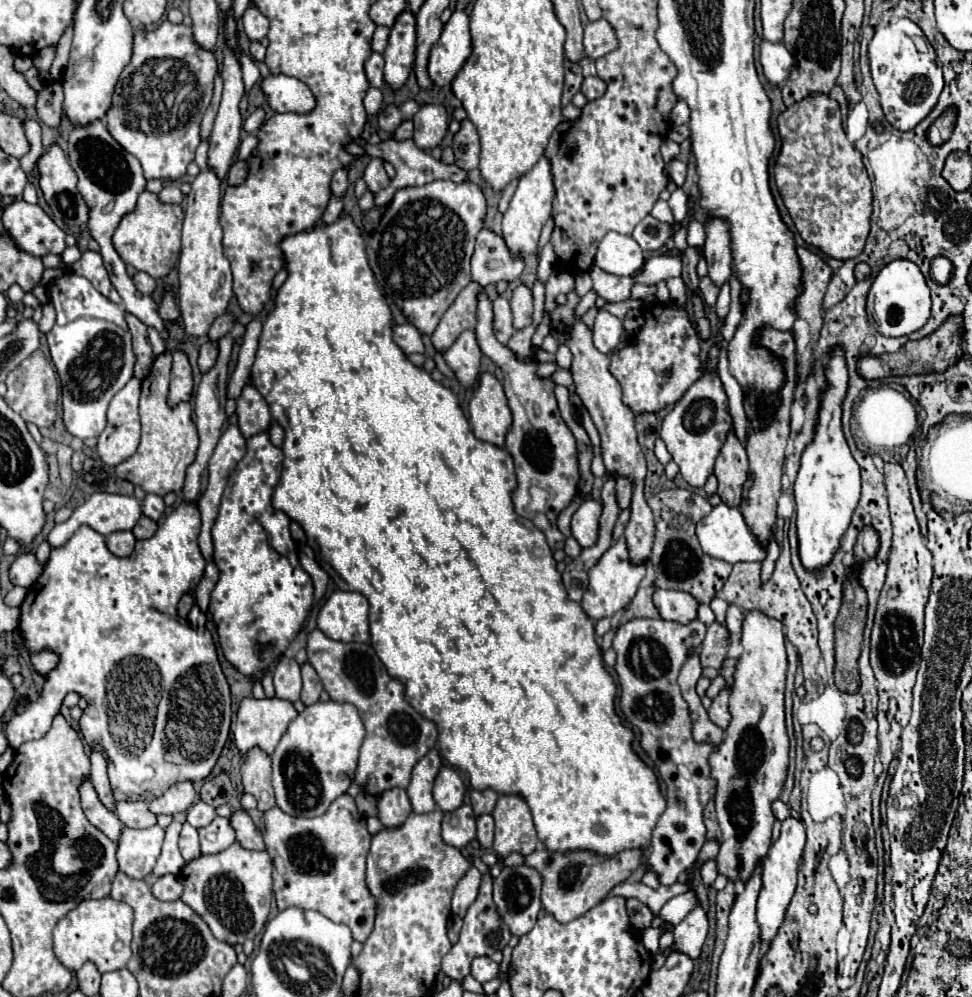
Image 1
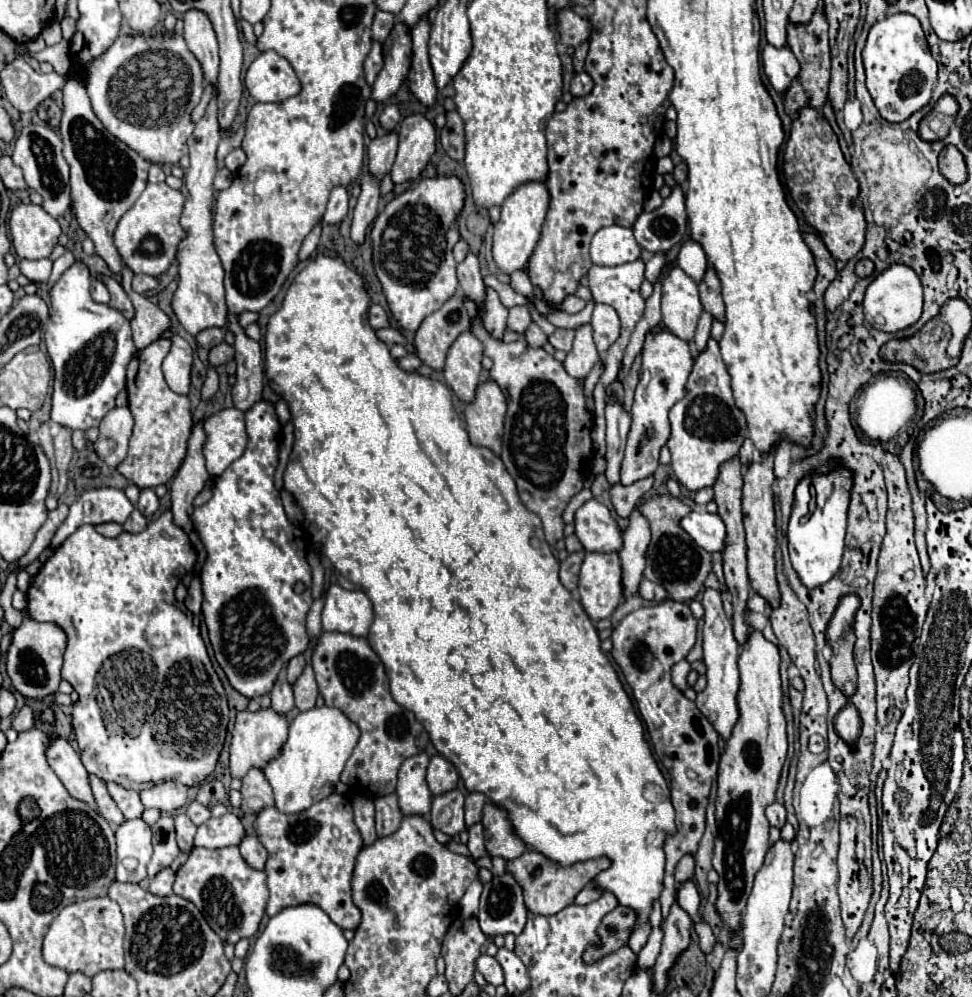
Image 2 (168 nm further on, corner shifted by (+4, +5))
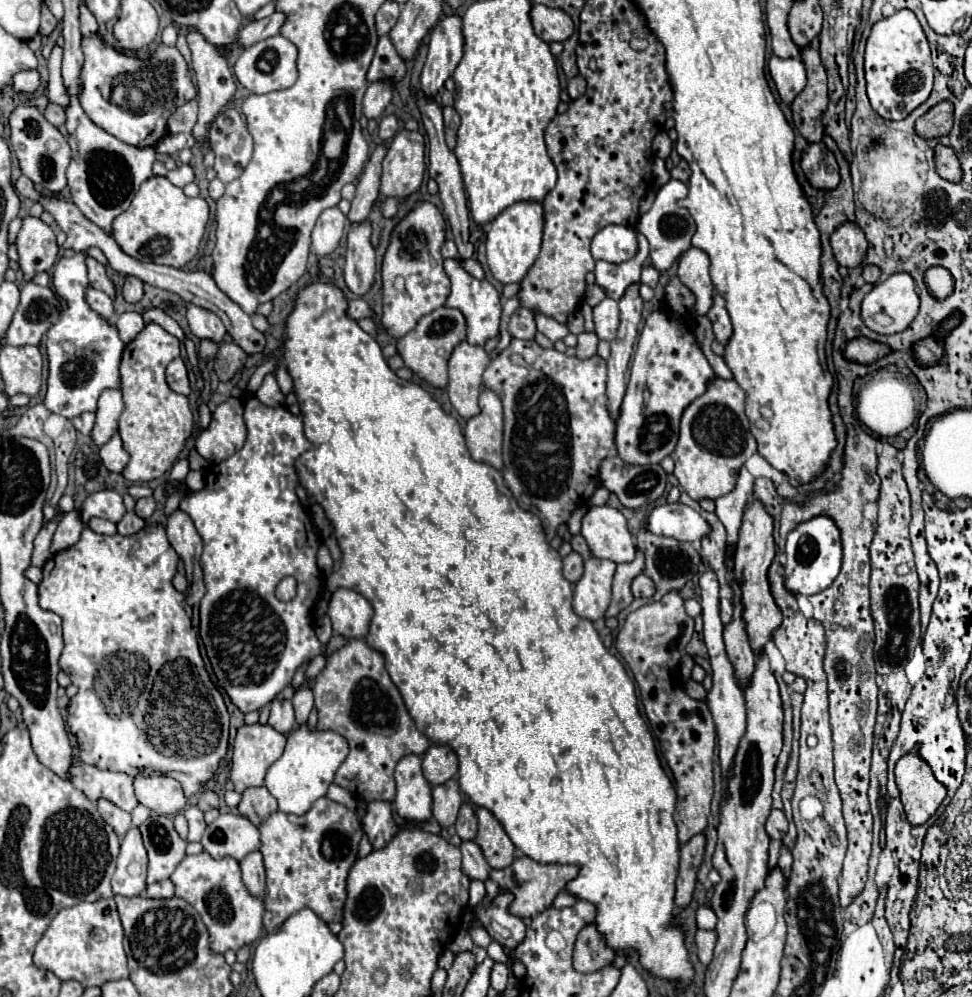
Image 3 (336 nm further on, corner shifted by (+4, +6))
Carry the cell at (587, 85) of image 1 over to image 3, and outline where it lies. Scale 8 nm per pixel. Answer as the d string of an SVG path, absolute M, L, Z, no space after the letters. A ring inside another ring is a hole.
M578 74L578 76L574 76L574 78L568 82L568 94L570 94L572 100L576 100L576 98L580 98L584 92L586 92L586 80Z

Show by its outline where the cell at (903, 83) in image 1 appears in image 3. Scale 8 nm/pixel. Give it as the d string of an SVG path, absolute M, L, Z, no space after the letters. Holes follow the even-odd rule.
M898 10L872 26L865 47L864 70L870 104L886 120L904 120L928 100L934 68L928 40L912 10Z

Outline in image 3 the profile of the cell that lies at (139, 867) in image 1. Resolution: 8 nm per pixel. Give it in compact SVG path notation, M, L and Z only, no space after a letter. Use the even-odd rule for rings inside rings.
M132 826L120 842L120 856L112 876L112 892L138 896L147 886L147 864L148 855L140 838L140 830Z

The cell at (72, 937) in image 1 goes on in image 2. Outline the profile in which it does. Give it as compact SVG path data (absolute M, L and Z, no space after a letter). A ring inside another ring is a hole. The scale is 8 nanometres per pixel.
M96 897L82 903L72 903L52 921L42 947L42 957L48 965L60 967L66 973L84 973L94 977L106 969L124 969L124 921L120 907L108 897Z

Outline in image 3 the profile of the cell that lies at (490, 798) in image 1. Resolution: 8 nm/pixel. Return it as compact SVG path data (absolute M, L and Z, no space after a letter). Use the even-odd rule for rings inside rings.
M462 804L458 820L456 820L456 832L462 840L474 840L478 830L478 818L474 814L474 806L472 804Z

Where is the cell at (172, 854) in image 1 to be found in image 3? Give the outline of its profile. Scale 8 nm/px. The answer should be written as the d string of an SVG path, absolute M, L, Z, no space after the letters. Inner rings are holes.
M150 814L150 818L140 826L144 846L148 850L148 884L170 878L174 868L186 856L186 840L182 840L172 824L170 816Z

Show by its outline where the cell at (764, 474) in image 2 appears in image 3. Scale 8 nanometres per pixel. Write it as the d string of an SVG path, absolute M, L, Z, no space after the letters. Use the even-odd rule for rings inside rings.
M752 500L744 510L740 538L738 538L738 546L736 546L736 554L734 554L734 570L736 570L736 578L742 586L744 622L746 622L746 630L750 636L750 644L752 644L756 654L762 652L764 644L772 638L772 632L782 622L782 612L774 602L770 582L768 582L768 568L770 568L774 554L776 554L772 532L774 532L772 516L766 512L766 508L760 500Z

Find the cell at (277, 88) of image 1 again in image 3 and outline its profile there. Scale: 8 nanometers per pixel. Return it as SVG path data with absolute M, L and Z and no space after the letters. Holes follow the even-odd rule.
M272 36L262 42L248 46L234 66L238 82L252 94L268 94L276 90L286 90L296 82L296 48L282 36Z

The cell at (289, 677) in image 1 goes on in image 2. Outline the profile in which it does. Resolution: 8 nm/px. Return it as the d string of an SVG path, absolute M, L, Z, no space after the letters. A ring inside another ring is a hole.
M282 683L282 685L274 685L274 689L270 691L270 699L272 699L272 709L280 715L286 715L288 711L292 711L294 707L294 693L292 693L292 685Z

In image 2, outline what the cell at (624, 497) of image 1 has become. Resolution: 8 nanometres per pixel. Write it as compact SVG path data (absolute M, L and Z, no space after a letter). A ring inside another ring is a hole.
M648 331L642 347L642 371L640 381L634 391L632 403L632 425L628 431L626 453L622 459L620 483L634 483L636 479L644 479L658 469L660 449L666 445L670 437L670 421L668 411L686 395L688 375L694 367L694 357L690 353L688 341L672 335L670 331Z

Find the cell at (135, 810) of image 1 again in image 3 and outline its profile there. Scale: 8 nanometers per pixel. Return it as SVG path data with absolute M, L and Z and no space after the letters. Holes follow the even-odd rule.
M74 760L72 784L82 790L92 802L96 802L98 798L106 798L126 812L132 812L138 806L132 778L120 772L98 770Z

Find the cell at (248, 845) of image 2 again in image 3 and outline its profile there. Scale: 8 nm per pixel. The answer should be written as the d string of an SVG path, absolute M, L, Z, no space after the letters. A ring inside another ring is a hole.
M254 850L252 854L244 856L240 860L240 868L242 868L242 880L246 884L246 888L258 896L264 898L266 892L266 882L264 882L264 862L262 862L262 852Z

